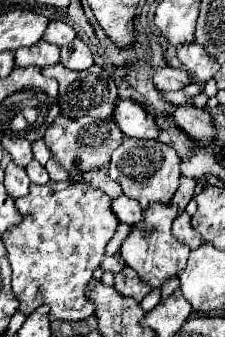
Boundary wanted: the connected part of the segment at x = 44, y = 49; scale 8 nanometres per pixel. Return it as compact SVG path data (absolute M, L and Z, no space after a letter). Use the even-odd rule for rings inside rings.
M40 39L32 47L20 47L16 51L16 65L18 67L46 67L60 61L60 49L44 39Z

